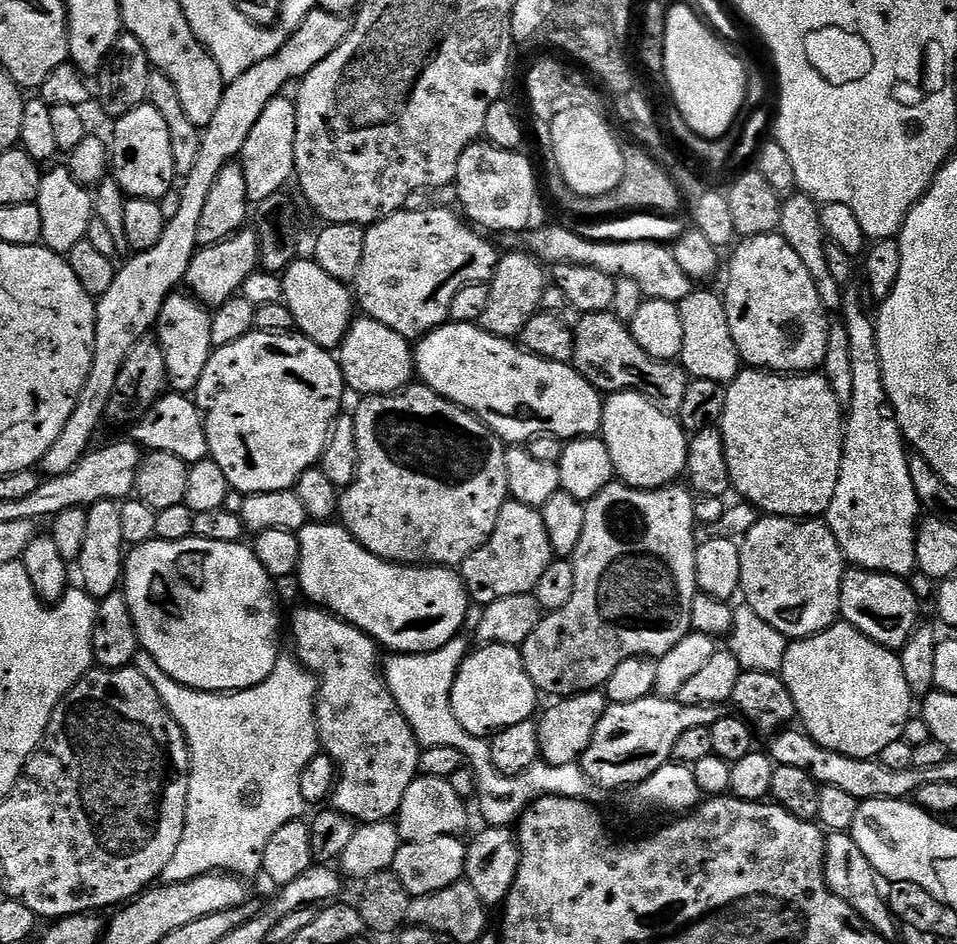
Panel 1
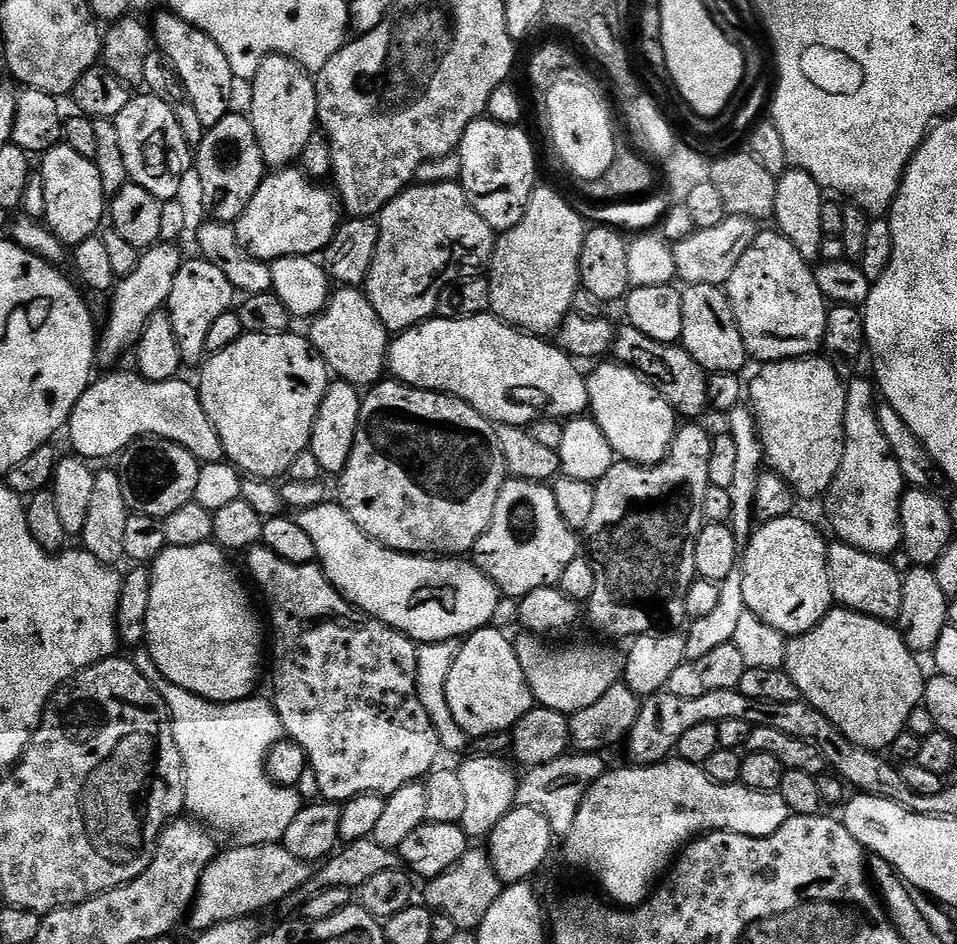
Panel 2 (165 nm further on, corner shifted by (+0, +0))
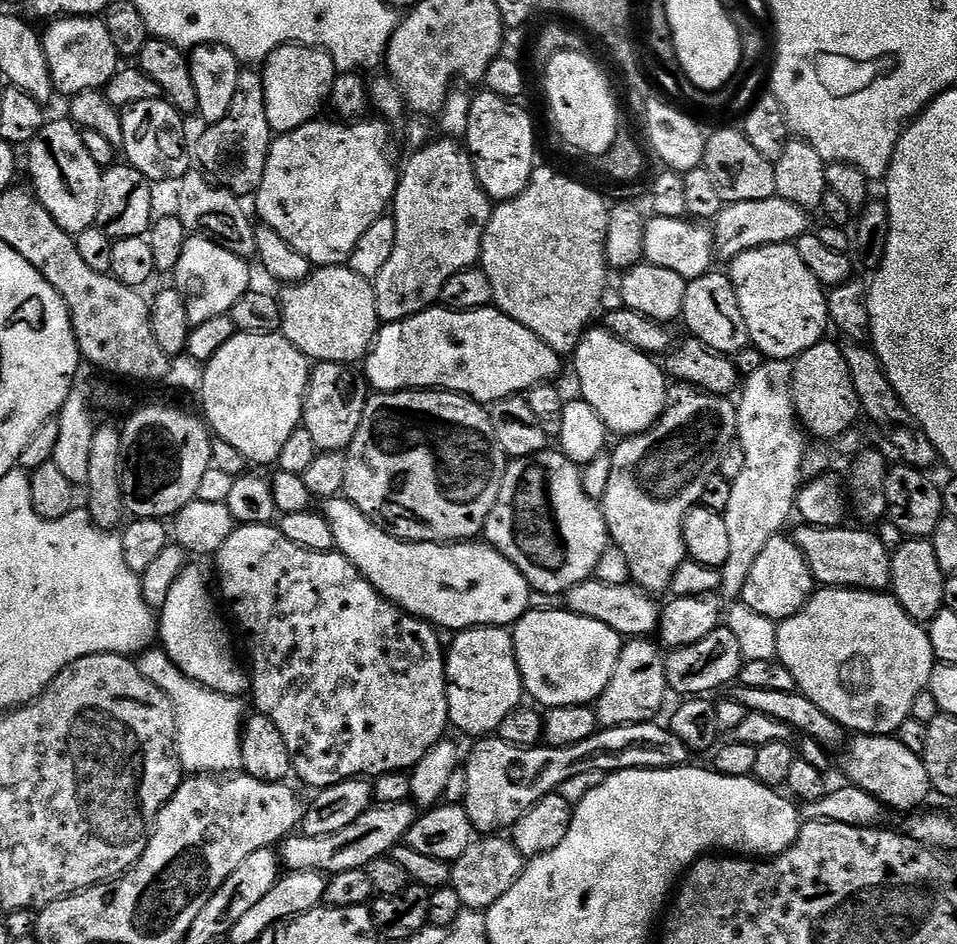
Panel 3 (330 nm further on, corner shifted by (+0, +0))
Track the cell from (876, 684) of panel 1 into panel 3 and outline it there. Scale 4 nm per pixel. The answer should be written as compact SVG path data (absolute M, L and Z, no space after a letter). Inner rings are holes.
M821 587L819 590L813 591L812 597L802 606L802 610L798 610L798 614L779 621L776 629L778 630L776 659L782 666L786 666L786 670L790 670L790 674L794 674L796 691L801 696L810 698L810 702L814 702L814 706L819 706L822 714L830 714L830 718L834 718L834 722L838 722L852 734L862 736L890 736L895 734L898 726L902 726L902 722L906 722L911 717L914 698L918 698L918 694L925 692L930 682L930 674L938 663L934 654L934 646L928 637L927 627L910 618L910 614L906 614L906 610L902 610L902 606L896 601L895 596L884 592L861 592L858 588Z

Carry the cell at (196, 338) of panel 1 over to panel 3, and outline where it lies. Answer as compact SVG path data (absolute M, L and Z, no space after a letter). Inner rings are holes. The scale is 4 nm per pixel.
M193 235L185 241L174 271L174 287L182 294L182 302L186 302L186 314L190 314L192 325L231 313L234 302L250 290L251 284L248 283L252 280L252 272L248 267L249 261L238 254L230 254L230 250L207 236Z

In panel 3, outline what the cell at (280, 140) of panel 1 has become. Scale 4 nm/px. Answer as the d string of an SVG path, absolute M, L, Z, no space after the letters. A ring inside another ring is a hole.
M284 44L268 56L262 64L266 118L273 133L298 130L321 115L320 107L329 103L337 70L330 54L321 48L307 48L304 44Z

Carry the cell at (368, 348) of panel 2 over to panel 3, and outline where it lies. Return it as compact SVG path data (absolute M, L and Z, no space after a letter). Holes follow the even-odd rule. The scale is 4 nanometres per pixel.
M320 266L315 269L301 284L289 284L279 293L280 332L309 361L325 364L346 364L356 366L363 361L376 341L376 333L382 325L378 318L376 290L373 281L354 274L347 266Z

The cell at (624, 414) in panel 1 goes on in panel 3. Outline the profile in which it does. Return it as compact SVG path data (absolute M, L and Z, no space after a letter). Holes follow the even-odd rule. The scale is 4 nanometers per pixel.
M589 327L574 353L579 395L587 404L594 406L609 433L616 435L617 432L617 437L627 438L649 432L669 405L669 377L653 357L634 350L634 346L626 346L626 342L618 342L607 327L596 327Z

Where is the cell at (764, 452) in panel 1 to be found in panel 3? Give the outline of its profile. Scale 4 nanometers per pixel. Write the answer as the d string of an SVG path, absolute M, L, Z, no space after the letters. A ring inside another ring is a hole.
M821 342L810 346L810 350L806 350L796 357L792 369L792 405L796 408L796 414L803 431L809 437L817 436L820 439L817 441L820 442L831 442L844 432L853 431L855 424L852 423L858 418L861 419L862 416L858 394L854 394L854 382L850 378L850 370L841 345L828 343Z

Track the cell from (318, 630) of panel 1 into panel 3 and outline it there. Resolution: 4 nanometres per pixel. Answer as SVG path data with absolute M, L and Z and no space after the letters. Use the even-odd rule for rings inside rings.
M245 524L236 527L230 534L230 538L226 538L226 546L222 546L222 550L216 553L214 557L214 563L216 563L216 576L220 579L220 592L224 595L224 600L228 603L228 608L232 611L232 616L236 619L236 624L242 631L248 632L248 660L252 663L250 667L250 697L256 703L255 711L262 716L269 716L274 722L274 726L278 726L278 734L282 734L283 741L286 742L286 750L290 752L290 758L292 759L293 773L304 784L309 784L312 790L319 790L321 788L329 788L335 784L341 784L347 780L355 780L357 778L375 778L378 776L385 776L391 772L408 772L415 768L421 758L428 753L432 747L441 740L445 739L446 733L449 731L450 721L448 718L448 679L446 678L446 670L444 665L446 663L446 648L436 635L438 635L437 629L433 625L429 624L426 620L421 620L418 616L412 616L409 612L404 612L396 604L390 603L384 595L382 595L373 584L368 583L359 572L356 571L356 567L350 563L341 552L335 550L330 552L311 552L306 550L302 546L294 546L294 542L290 542L281 532L279 527L272 524L263 524L262 526L246 526Z

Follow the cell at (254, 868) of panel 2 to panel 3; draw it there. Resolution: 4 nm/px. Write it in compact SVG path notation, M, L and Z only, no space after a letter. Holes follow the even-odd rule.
M411 803L373 806L358 818L358 822L350 822L350 826L338 830L338 834L326 834L326 838L293 834L279 845L281 865L288 872L320 872L329 877L346 870L367 868L370 862L387 857L407 837L417 815L417 809Z

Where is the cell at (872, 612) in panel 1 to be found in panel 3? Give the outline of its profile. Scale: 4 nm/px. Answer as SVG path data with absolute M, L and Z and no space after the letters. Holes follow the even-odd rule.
M864 526L801 527L794 534L794 541L804 555L817 585L825 588L858 588L861 592L884 592L891 585L892 553L882 546L875 531Z

